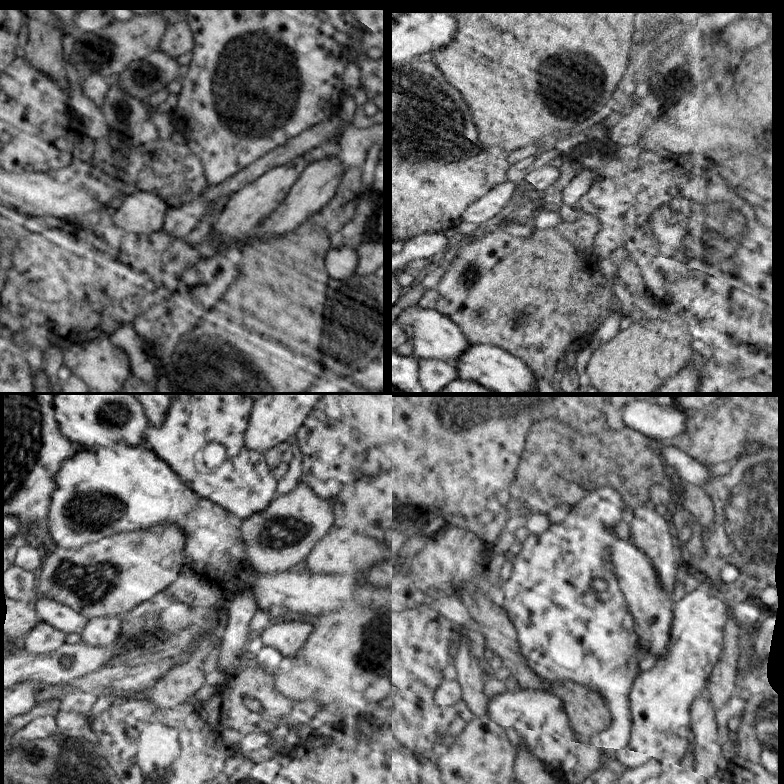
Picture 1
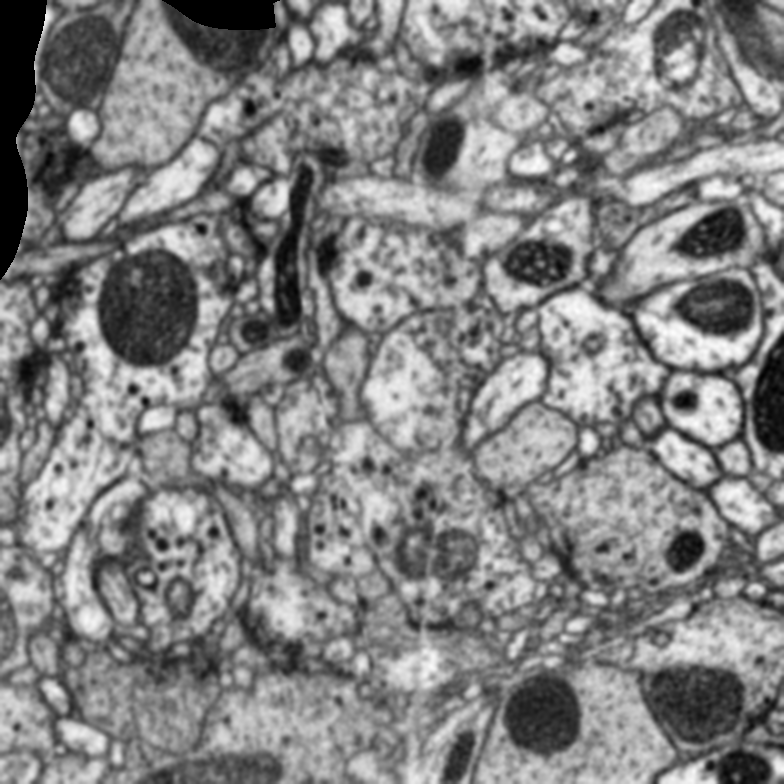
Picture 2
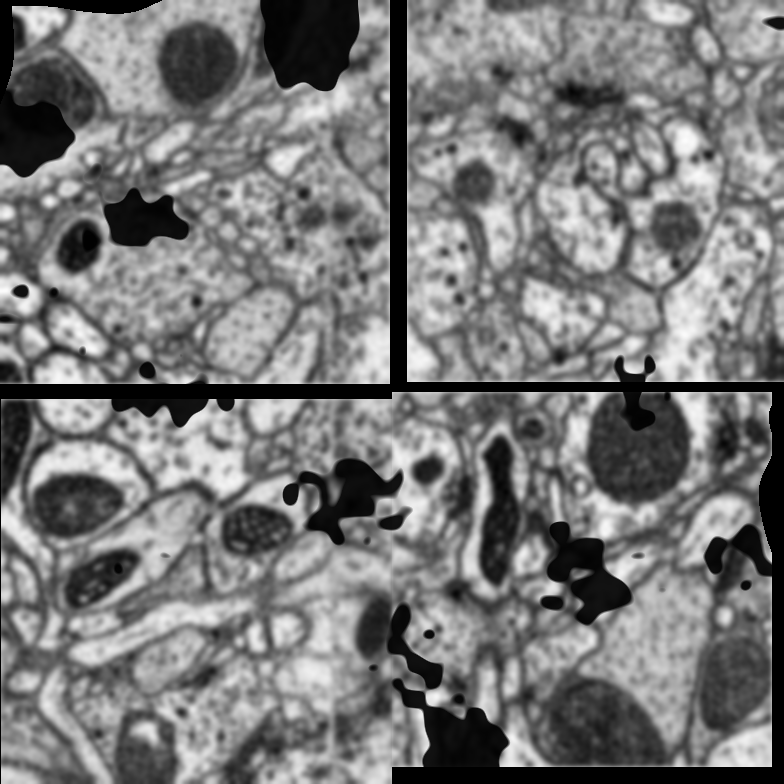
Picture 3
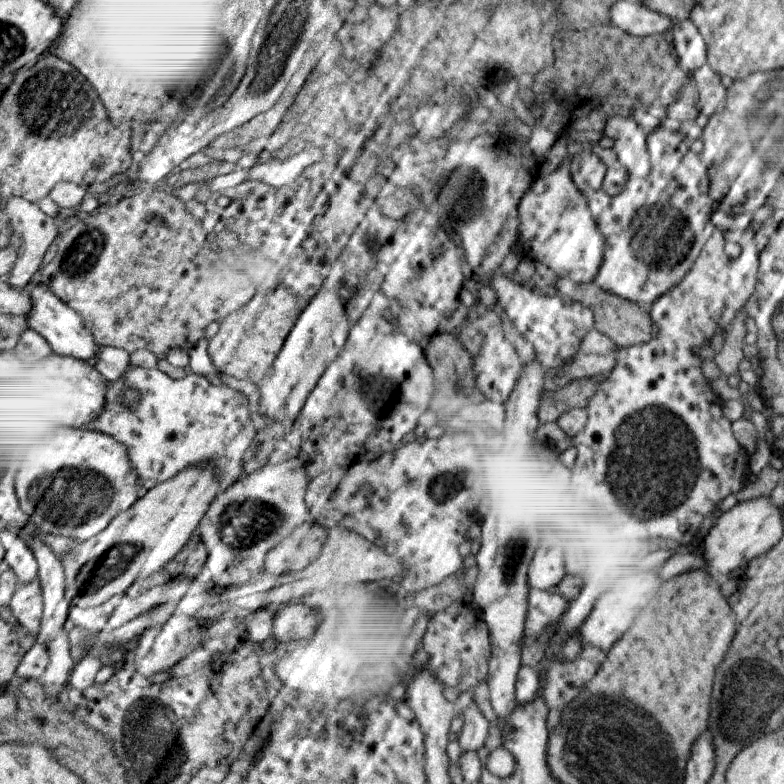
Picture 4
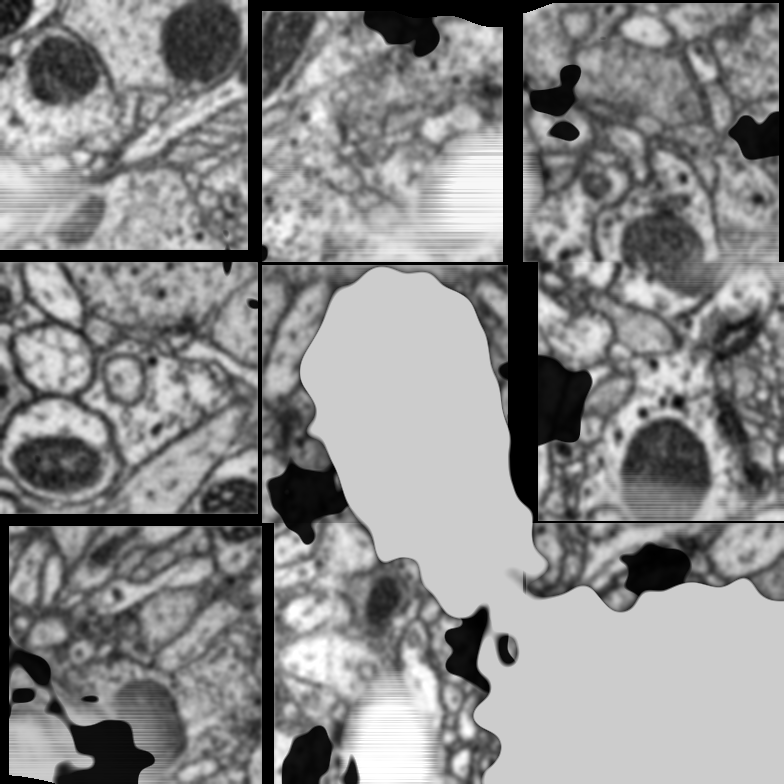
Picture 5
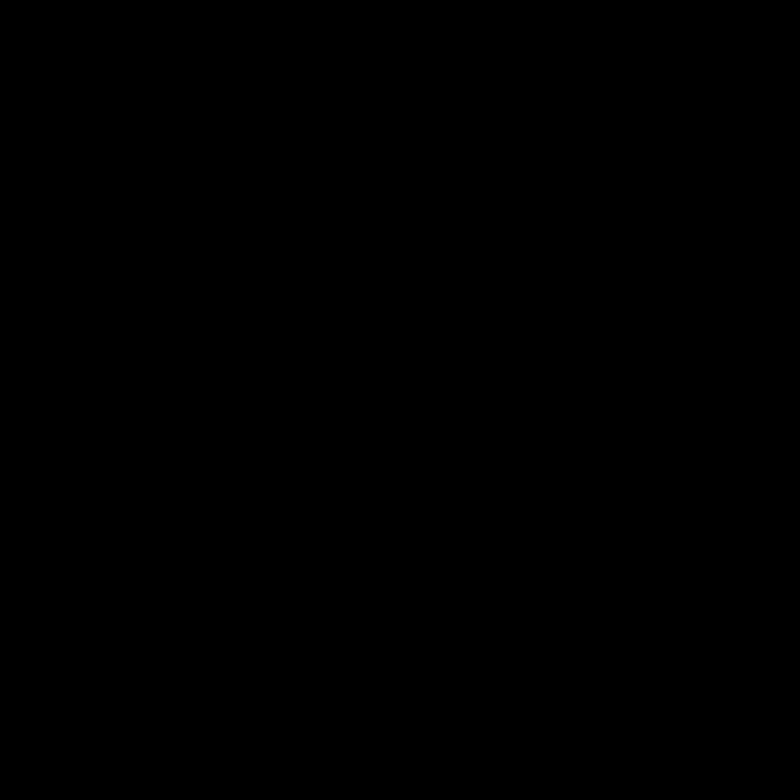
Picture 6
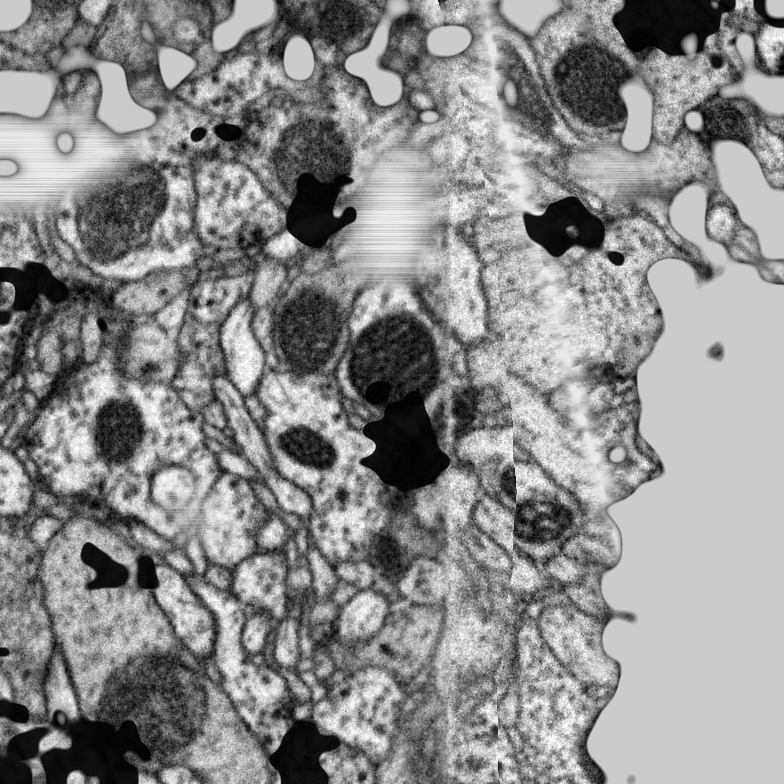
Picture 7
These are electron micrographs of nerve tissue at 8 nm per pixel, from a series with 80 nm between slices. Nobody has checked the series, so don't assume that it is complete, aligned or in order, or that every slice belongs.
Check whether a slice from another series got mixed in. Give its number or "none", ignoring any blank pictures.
none

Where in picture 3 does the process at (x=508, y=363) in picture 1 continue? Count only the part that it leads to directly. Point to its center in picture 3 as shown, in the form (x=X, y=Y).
(x=70, y=330)

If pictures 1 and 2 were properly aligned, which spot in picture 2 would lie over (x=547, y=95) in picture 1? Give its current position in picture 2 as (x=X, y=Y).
(x=565, y=705)

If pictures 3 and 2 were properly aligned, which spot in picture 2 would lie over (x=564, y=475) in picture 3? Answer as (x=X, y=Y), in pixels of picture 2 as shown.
(x=222, y=284)

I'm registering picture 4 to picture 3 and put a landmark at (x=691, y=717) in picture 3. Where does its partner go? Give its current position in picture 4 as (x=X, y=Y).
(x=703, y=735)

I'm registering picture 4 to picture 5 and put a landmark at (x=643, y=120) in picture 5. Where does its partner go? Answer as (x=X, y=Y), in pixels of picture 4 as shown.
(x=632, y=103)

